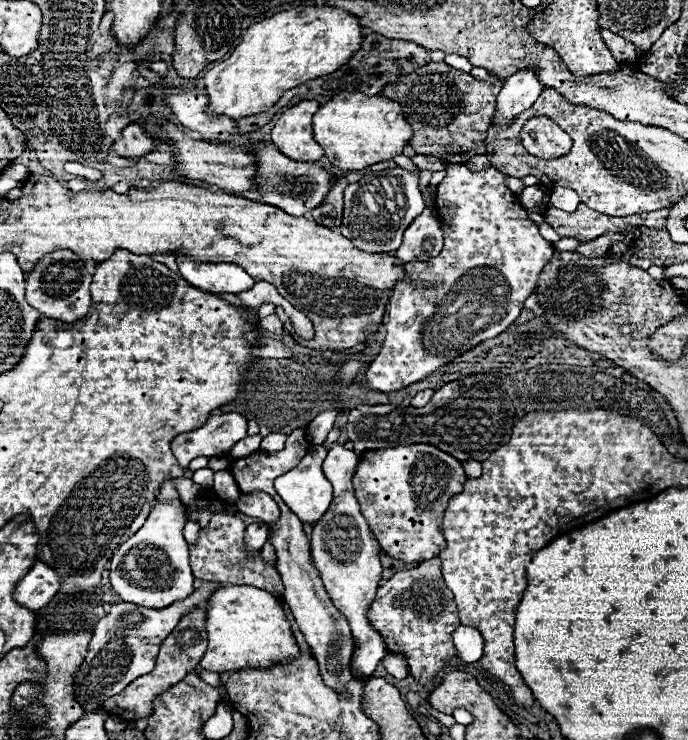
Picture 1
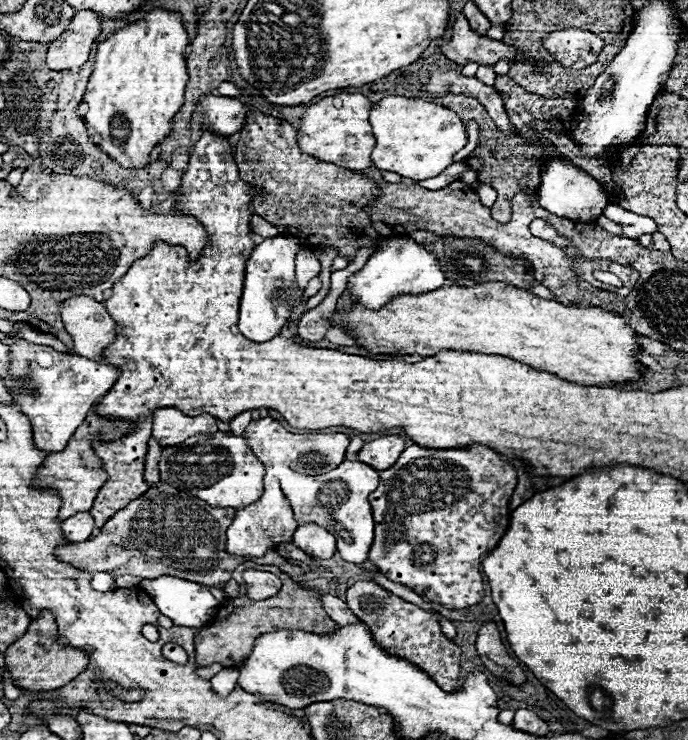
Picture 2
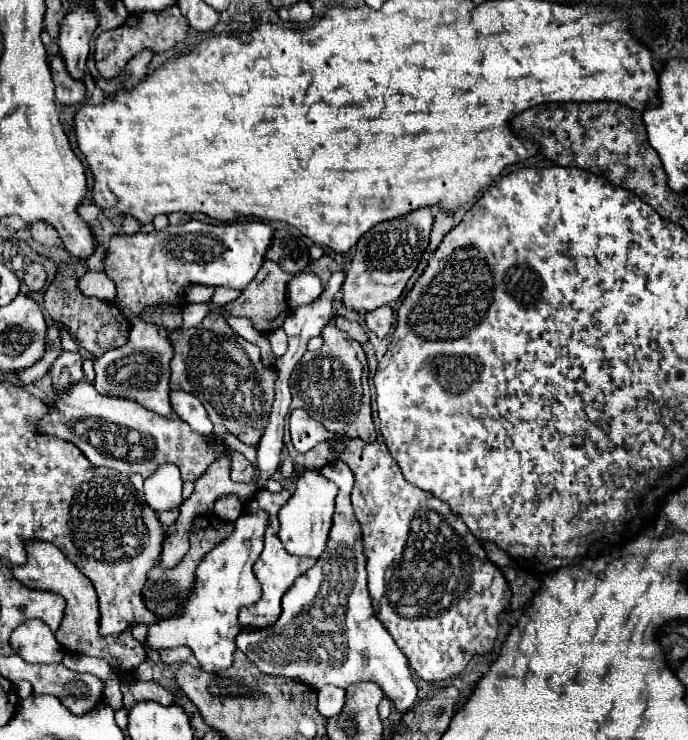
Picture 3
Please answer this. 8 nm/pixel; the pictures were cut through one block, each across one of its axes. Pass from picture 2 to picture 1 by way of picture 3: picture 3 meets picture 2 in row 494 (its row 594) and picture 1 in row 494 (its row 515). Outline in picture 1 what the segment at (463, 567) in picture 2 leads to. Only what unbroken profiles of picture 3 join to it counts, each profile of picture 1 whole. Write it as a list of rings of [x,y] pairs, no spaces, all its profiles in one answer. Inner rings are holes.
[[[432,444],[366,450],[354,474],[354,494],[384,554],[402,562],[424,562],[444,548],[440,518],[452,494],[460,494],[466,474],[460,462]]]

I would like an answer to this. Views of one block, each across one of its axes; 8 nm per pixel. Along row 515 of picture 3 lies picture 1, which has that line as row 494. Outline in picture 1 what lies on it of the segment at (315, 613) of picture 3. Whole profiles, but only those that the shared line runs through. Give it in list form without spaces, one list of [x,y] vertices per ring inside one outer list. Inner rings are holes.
[[[332,446],[324,460],[324,474],[334,486],[334,500],[328,512],[314,524],[312,538],[310,538],[310,556],[312,564],[318,568],[324,588],[332,600],[332,604],[340,610],[340,614],[350,624],[352,640],[354,640],[354,654],[352,654],[352,674],[354,676],[372,676],[378,668],[380,660],[388,654],[384,638],[374,630],[368,622],[366,614],[370,604],[376,600],[376,590],[380,586],[380,546],[372,538],[364,516],[360,514],[358,500],[354,498],[352,476],[358,464],[358,454],[346,450],[344,446]]]

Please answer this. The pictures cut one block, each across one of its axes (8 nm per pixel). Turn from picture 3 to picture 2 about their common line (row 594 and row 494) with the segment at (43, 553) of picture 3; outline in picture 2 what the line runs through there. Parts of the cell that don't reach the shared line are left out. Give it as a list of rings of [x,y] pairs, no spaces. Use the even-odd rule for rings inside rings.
[[[84,436],[84,438],[70,438],[68,446],[62,452],[48,454],[48,458],[44,460],[44,464],[38,470],[34,484],[38,488],[52,488],[52,490],[60,492],[60,496],[62,496],[60,520],[66,520],[68,516],[72,516],[76,512],[88,512],[94,504],[94,498],[96,498],[100,486],[104,486],[104,482],[106,482],[106,474],[104,474],[100,458],[92,450],[92,438]]]

